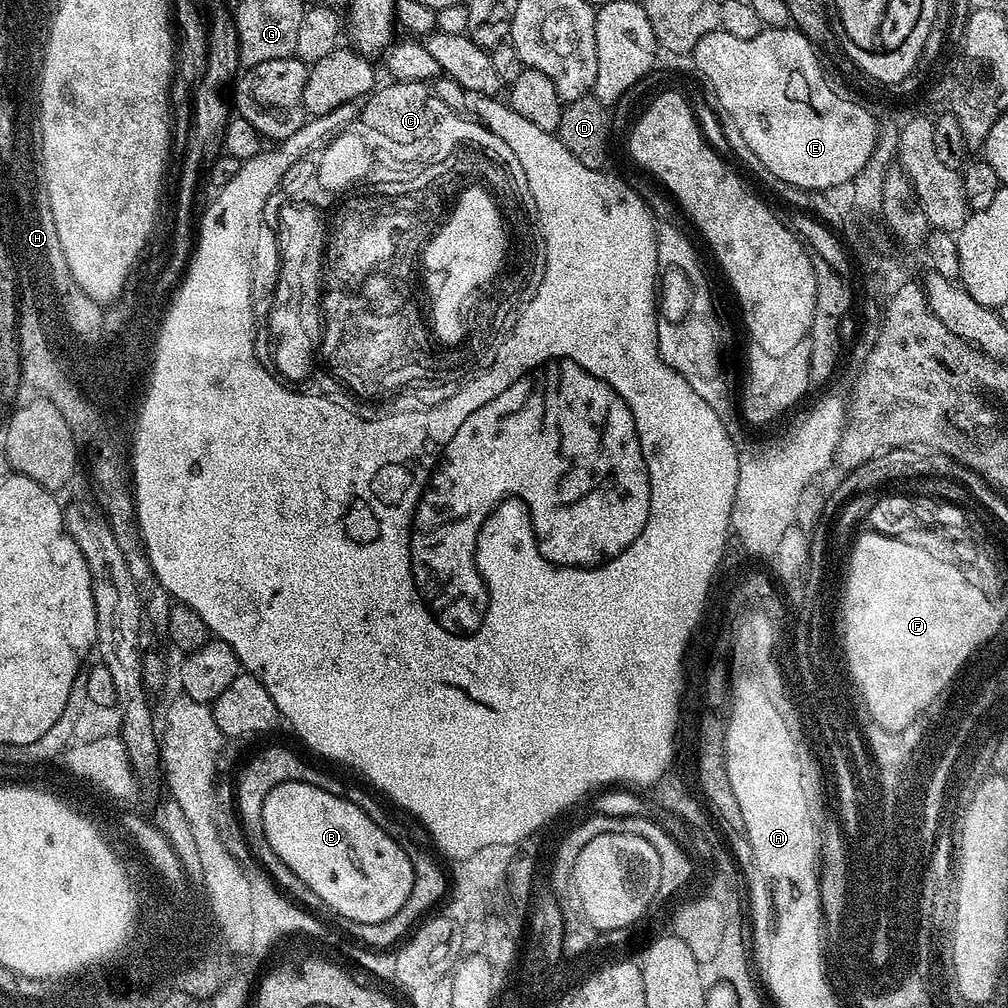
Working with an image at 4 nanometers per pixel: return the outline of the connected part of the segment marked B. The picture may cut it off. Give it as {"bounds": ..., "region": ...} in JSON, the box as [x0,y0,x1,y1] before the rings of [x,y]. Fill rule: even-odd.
{"bounds":[262,782,414,924],"region":[[[290,782],[289,784],[274,786],[274,790],[270,790],[270,794],[266,794],[266,802],[262,806],[264,836],[270,842],[274,854],[278,854],[278,858],[282,858],[282,862],[286,862],[286,866],[290,866],[290,870],[294,870],[294,874],[298,874],[298,878],[302,878],[302,882],[306,882],[306,886],[310,886],[310,890],[314,890],[314,894],[318,894],[318,898],[321,899],[325,909],[333,908],[337,917],[345,916],[354,922],[377,924],[394,914],[398,914],[398,910],[402,910],[402,902],[406,902],[406,898],[410,898],[410,890],[414,886],[412,856],[386,829],[379,828],[358,805],[351,804],[350,801],[343,800],[342,797],[336,795],[340,794],[323,786],[303,784],[302,782]]]}

